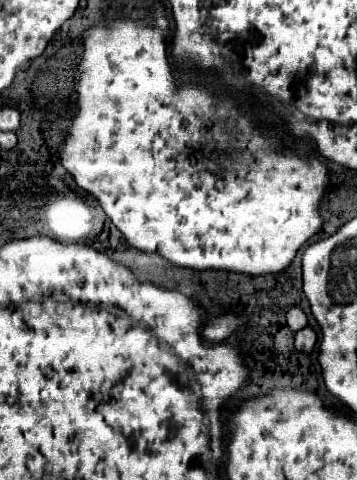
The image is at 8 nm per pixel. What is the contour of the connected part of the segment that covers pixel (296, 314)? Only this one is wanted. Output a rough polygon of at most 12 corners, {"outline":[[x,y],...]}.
{"outline":[[299,307],[289,309],[291,331],[307,327],[307,317]]}

